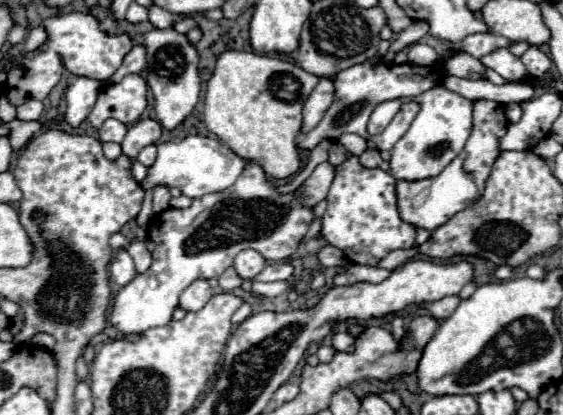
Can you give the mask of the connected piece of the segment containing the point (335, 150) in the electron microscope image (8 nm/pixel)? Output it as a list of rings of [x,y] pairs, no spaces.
[[[334,142],[332,148],[330,148],[330,158],[328,158],[328,162],[330,162],[332,166],[340,166],[344,160],[346,160],[346,148],[344,148],[342,144]]]

